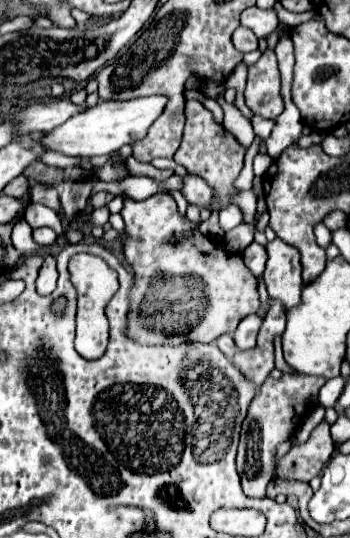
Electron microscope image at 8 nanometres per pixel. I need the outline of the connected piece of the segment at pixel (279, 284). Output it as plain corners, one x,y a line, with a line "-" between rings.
274,239
266,243
268,249
268,263
264,271
264,283
268,289
270,299
280,301
284,309
292,309
300,305
300,291
304,287
302,283
302,265
300,265
300,253
292,249
282,239

